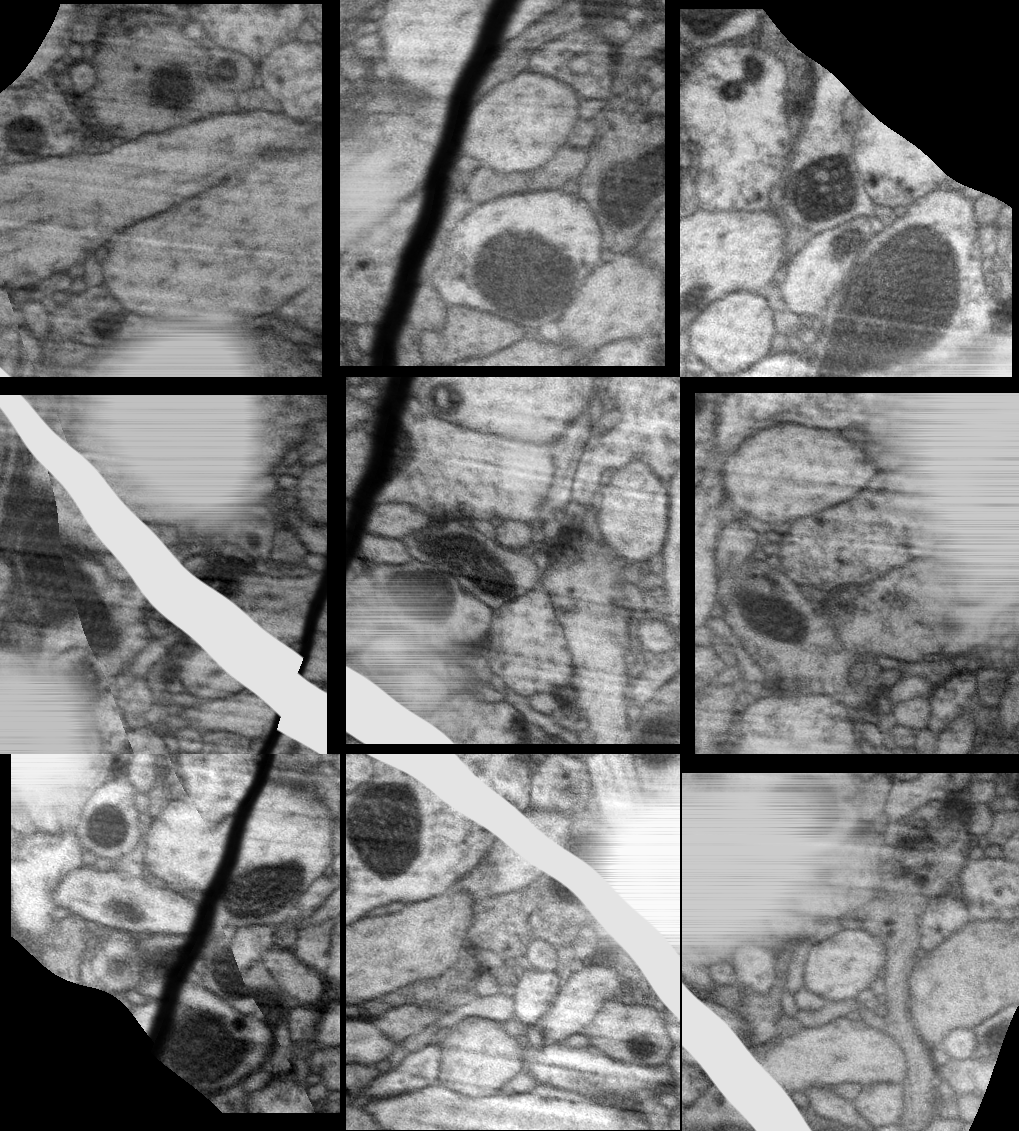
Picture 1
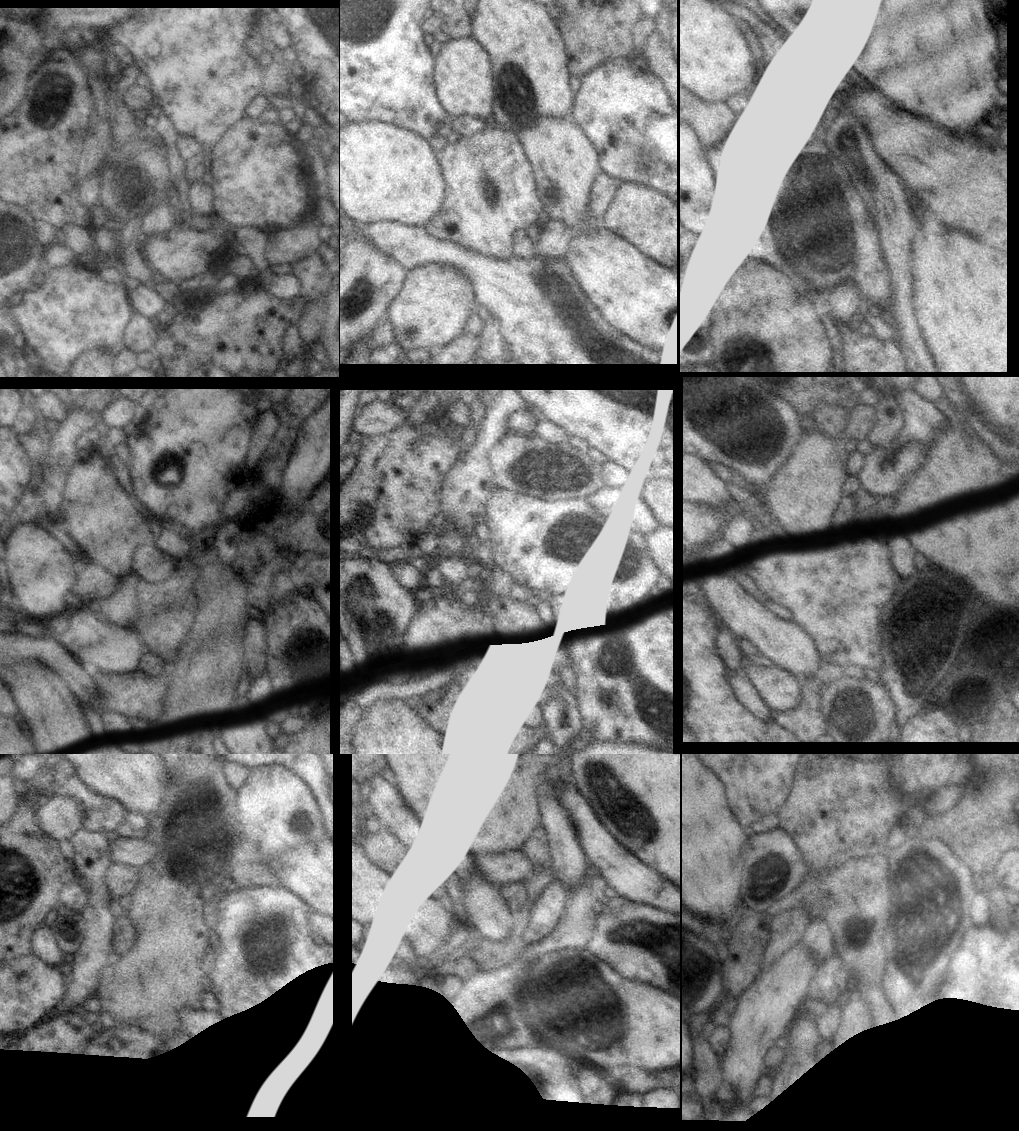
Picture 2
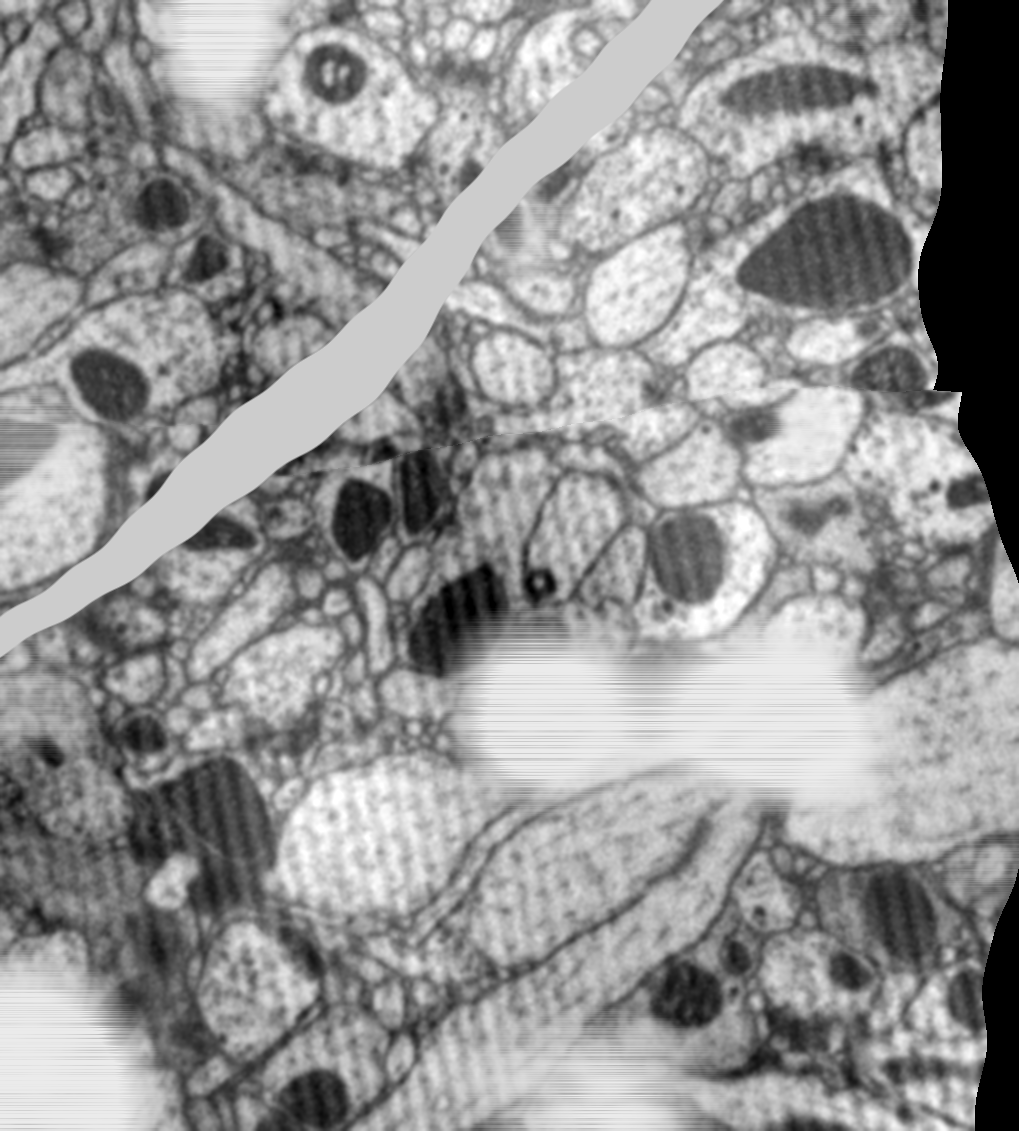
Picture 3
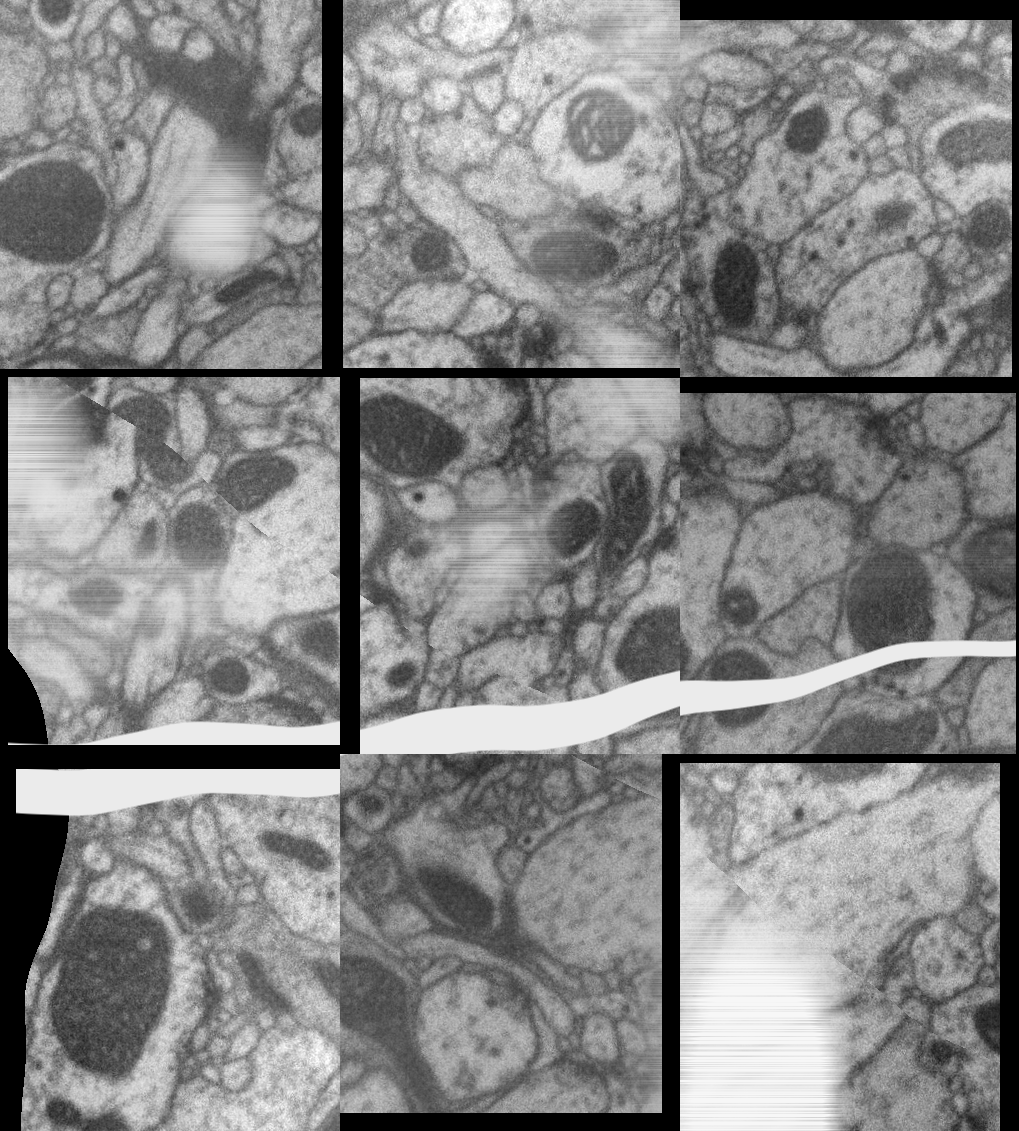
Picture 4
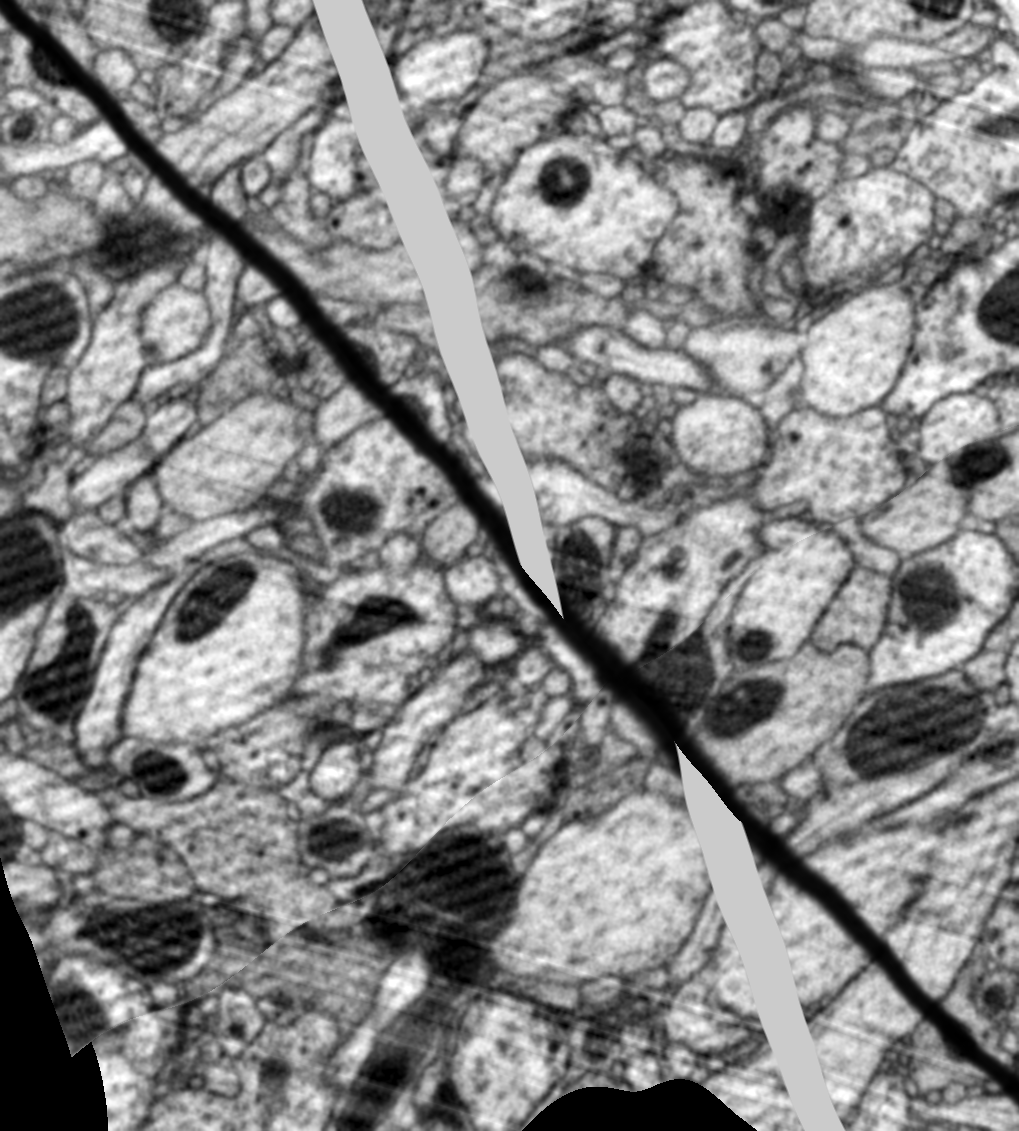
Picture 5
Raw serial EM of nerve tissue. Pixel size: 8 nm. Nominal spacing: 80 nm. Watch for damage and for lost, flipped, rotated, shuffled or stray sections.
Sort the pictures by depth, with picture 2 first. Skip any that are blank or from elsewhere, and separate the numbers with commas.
2, 5, 3, 1, 4

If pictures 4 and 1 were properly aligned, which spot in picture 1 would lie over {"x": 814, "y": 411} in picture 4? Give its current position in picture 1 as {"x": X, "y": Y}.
{"x": 671, "y": 444}

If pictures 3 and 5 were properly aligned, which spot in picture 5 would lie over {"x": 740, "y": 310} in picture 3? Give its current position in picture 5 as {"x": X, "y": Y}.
{"x": 974, "y": 357}

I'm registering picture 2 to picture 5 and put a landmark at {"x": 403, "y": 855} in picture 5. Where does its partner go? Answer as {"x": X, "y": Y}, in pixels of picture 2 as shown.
{"x": 879, "y": 638}

